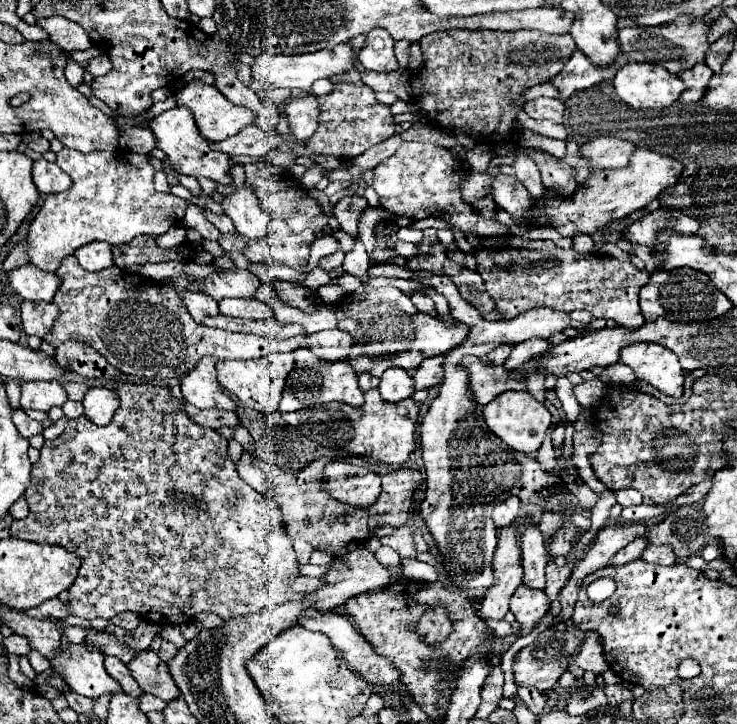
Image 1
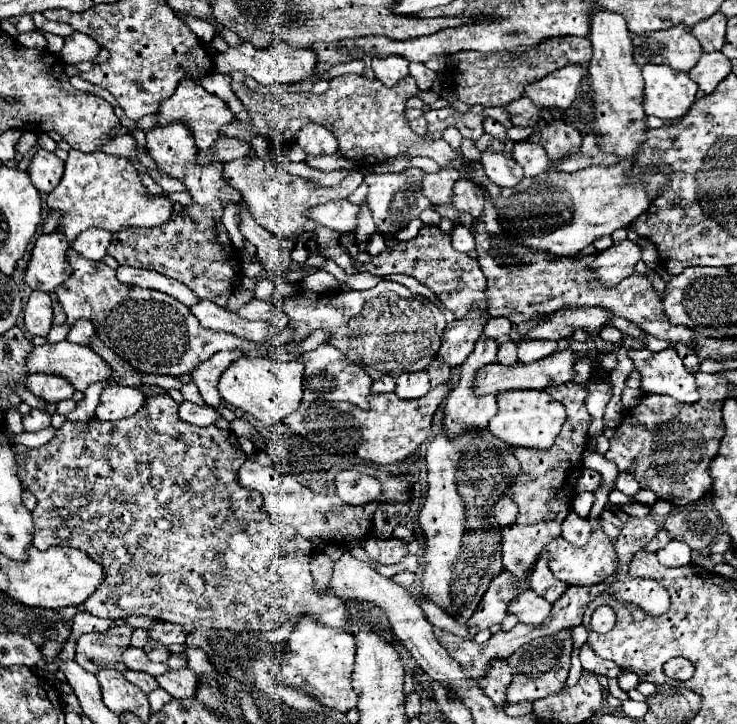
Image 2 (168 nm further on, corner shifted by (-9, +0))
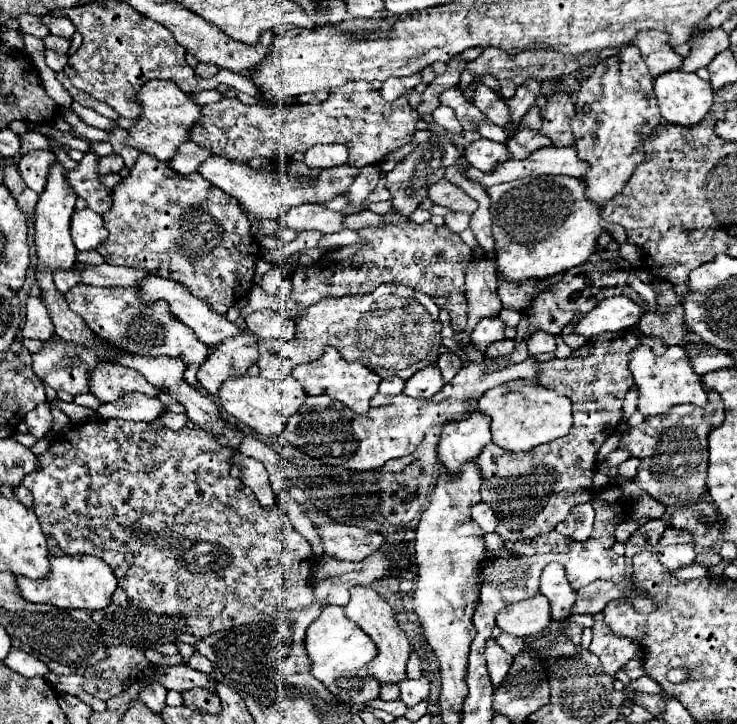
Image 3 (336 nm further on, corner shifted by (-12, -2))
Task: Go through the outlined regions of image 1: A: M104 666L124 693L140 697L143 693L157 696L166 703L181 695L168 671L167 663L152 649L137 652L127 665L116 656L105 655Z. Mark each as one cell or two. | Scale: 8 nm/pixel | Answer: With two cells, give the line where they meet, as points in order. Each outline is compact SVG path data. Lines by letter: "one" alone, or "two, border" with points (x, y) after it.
A: two, border (127, 665), (127, 669), (143, 692)

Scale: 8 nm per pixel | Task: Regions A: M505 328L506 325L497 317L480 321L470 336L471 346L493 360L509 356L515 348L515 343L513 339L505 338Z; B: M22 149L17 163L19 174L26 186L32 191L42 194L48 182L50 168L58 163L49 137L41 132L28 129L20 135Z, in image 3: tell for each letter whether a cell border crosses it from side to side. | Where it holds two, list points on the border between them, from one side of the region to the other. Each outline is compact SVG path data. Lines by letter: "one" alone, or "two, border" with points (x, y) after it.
A: two, border (505, 339), (492, 343), (484, 353)
B: two, border (53, 151), (47, 148), (33, 149), (19, 157)

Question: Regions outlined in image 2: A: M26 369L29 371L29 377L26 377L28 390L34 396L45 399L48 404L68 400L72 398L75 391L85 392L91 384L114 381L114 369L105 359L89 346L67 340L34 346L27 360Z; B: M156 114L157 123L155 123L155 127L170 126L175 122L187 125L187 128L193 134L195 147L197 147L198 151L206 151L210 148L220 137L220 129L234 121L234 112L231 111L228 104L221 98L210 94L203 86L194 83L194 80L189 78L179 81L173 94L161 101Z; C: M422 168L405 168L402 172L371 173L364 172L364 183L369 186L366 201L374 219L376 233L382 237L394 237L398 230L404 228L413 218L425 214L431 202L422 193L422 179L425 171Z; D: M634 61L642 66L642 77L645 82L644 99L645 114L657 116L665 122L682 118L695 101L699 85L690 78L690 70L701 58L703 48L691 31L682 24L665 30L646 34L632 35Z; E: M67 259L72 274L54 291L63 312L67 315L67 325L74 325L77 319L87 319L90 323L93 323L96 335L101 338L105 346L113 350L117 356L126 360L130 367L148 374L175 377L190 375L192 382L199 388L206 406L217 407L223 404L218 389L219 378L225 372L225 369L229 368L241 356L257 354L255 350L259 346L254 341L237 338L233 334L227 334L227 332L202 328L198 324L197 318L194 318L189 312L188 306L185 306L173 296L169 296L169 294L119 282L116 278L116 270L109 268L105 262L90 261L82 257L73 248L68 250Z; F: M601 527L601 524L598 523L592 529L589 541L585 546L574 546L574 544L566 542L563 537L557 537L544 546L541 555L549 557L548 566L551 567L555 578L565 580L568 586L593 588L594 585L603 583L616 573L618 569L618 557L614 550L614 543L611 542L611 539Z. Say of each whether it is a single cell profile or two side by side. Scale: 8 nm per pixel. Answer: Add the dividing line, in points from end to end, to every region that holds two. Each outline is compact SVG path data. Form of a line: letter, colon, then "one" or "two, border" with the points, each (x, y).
A: two, border (29, 373), (56, 373), (64, 377), (76, 390)
B: one
C: one
D: two, border (642, 66), (647, 62), (664, 63), (675, 69), (688, 72)
E: two, border (244, 354), (237, 348), (217, 351), (200, 363), (190, 374)
F: one

